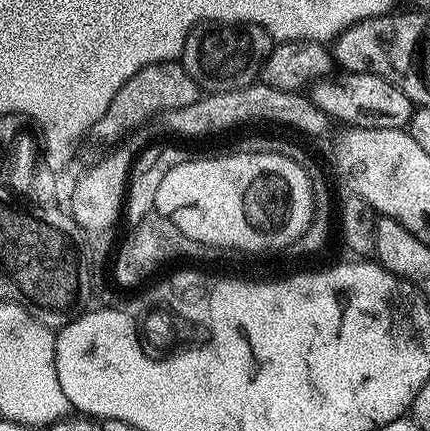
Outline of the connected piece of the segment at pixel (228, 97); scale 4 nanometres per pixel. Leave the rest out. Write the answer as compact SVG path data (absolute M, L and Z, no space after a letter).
M255 84L236 92L206 94L184 108L169 110L164 115L164 122L172 133L179 134L182 138L206 138L209 134L230 130L245 122L275 122L278 126L291 126L302 134L322 134L326 130L328 115L305 93L281 90L269 84Z

